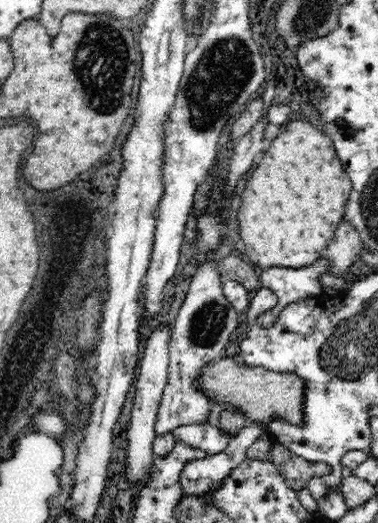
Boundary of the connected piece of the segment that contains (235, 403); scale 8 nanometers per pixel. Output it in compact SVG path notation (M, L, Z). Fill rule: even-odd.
M223 357L221 360L211 362L209 366L205 366L199 374L197 380L199 388L209 396L212 402L217 404L231 404L235 410L241 412L247 418L247 425L254 422L254 424L262 424L268 426L273 416L281 416L285 422L299 426L303 424L303 400L305 400L305 383L303 378L291 372L277 372L268 370L261 366L243 366L236 362L235 358Z

